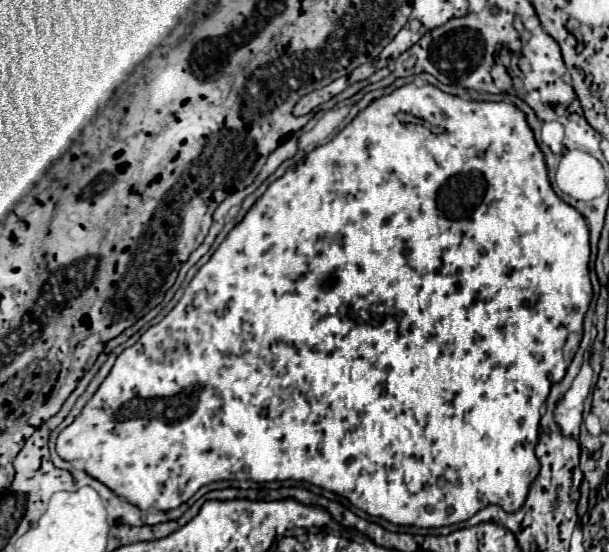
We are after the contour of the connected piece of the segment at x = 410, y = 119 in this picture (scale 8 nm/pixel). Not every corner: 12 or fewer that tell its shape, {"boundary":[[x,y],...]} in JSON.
{"boundary":[[526,114],[274,180],[58,456],[522,508],[592,300]]}

